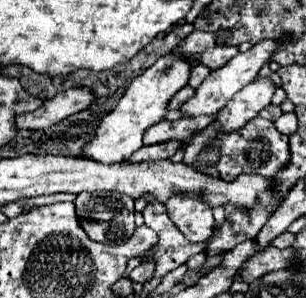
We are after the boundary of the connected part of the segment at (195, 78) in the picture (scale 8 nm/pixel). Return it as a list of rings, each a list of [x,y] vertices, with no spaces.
[[[197,63],[197,65],[193,67],[193,73],[191,73],[191,79],[189,79],[189,85],[191,85],[191,87],[199,87],[201,81],[203,81],[209,73],[211,73],[211,69],[207,69],[205,65]]]

